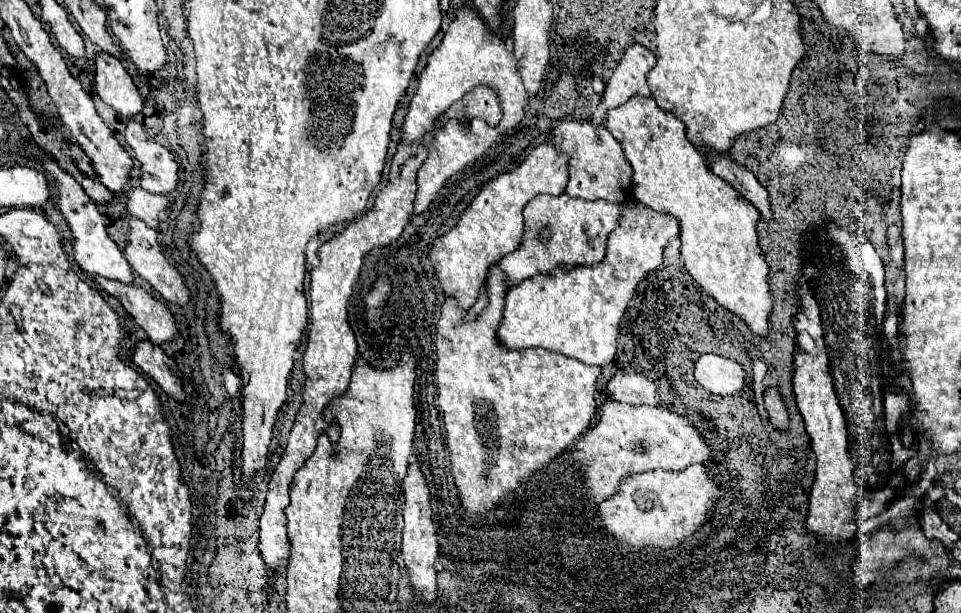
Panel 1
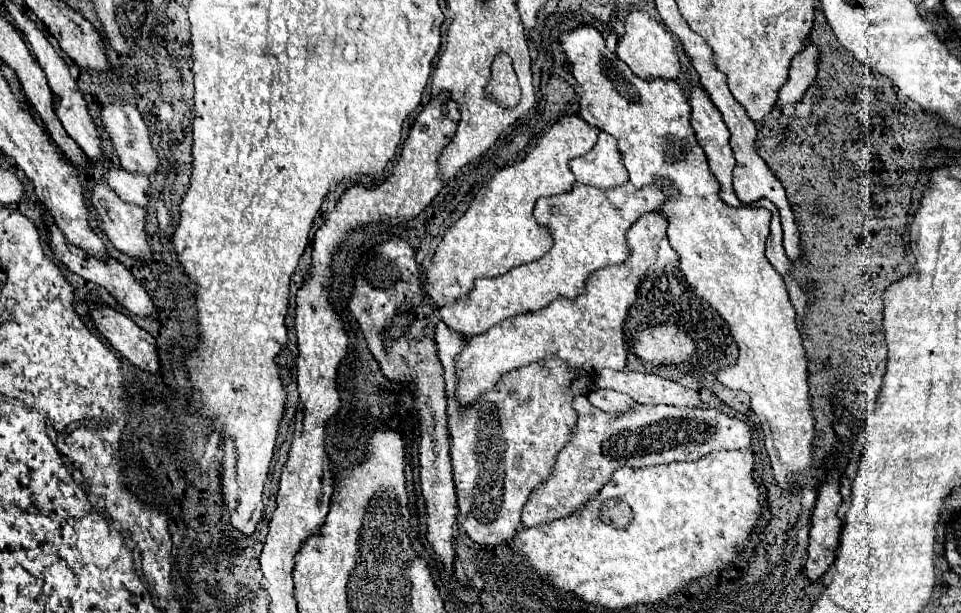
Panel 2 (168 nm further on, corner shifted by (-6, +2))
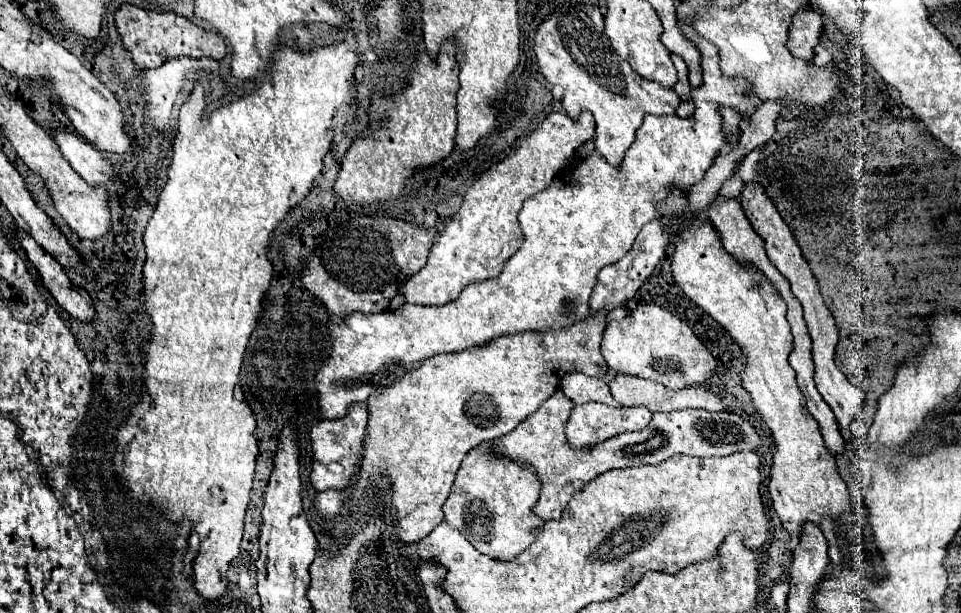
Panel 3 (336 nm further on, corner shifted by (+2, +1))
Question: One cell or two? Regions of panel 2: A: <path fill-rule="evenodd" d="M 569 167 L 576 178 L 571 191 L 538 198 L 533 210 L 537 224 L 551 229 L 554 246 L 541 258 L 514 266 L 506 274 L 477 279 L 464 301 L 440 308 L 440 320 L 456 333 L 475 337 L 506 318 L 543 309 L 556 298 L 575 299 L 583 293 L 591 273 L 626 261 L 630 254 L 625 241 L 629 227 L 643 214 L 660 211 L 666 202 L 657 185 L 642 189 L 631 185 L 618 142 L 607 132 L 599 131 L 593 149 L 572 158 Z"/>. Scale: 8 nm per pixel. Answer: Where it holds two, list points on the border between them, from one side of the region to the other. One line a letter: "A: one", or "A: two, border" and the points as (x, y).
A: two, border (629, 182), (627, 181), (623, 185), (616, 185), (605, 189), (585, 183), (576, 183)

